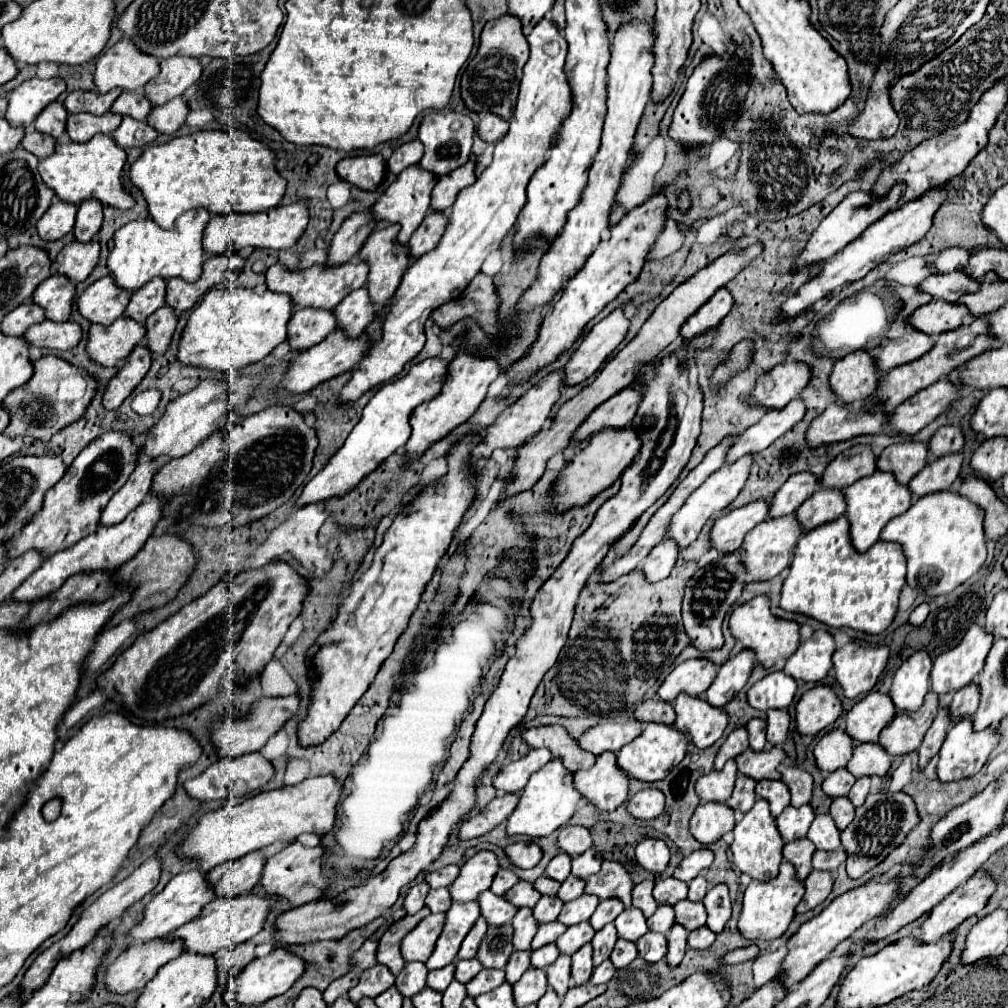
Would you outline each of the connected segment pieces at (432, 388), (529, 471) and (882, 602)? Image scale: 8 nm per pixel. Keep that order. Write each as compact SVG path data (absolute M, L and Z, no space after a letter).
M440 357L426 359L426 361L414 365L408 375L380 387L376 391L376 395L364 407L362 419L352 429L352 433L348 435L344 445L330 457L328 465L306 483L304 491L300 493L300 497L296 501L296 507L306 507L310 503L344 497L354 487L358 487L358 483L362 479L366 479L380 463L384 463L392 453L396 453L400 447L404 447L410 437L408 419L410 419L412 411L416 409L416 405L430 401L440 393L446 369L448 369L448 363L444 359L440 359Z
M756 243L756 245L748 247L748 249L742 251L742 253L728 251L726 255L718 257L714 263L710 263L708 267L704 267L702 271L698 271L694 277L690 277L688 281L684 281L682 285L678 285L678 287L670 293L670 297L664 299L664 301L656 307L656 311L652 313L652 317L642 325L640 333L638 333L614 359L610 359L610 361L602 367L602 371L598 373L598 377L596 377L590 385L586 385L576 397L572 397L570 401L566 401L566 403L560 407L560 411L558 411L556 417L554 417L552 427L548 427L546 431L542 429L542 431L540 431L538 435L534 435L530 441L526 441L524 445L520 445L516 463L514 463L514 467L512 467L512 471L510 471L510 481L504 485L504 489L502 489L502 493L500 493L500 497L498 497L498 501L504 501L504 499L508 499L508 497L512 497L512 495L518 495L518 493L522 493L522 491L532 489L534 483L542 477L544 467L546 467L546 461L548 461L552 455L564 451L564 449L570 445L572 433L574 433L576 427L584 421L584 417L588 417L598 405L602 405L606 399L610 399L612 395L616 395L620 389L626 389L626 387L632 383L632 379L634 379L634 375L636 375L636 369L642 367L646 361L652 361L656 355L660 355L660 353L680 335L680 325L682 325L690 315L694 315L726 281L730 281L732 277L736 277L736 273L740 273L740 269L742 269L748 261L752 261L756 255L760 255L760 249L762 249L760 243Z
M842 515L836 521L830 521L824 527L816 527L798 539L790 563L790 573L782 585L780 609L812 617L828 627L850 627L860 633L880 635L890 627L896 615L898 595L906 583L906 557L900 545L884 543L884 541L874 543L866 553L858 553L848 539L848 529L850 527L846 515Z

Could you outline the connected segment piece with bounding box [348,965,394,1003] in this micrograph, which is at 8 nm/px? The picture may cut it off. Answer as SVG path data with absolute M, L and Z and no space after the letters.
M376 965L372 969L366 969L360 975L360 983L348 993L348 997L352 1003L358 1003L362 997L376 999L380 993L384 993L392 985L394 985L394 975L384 965Z

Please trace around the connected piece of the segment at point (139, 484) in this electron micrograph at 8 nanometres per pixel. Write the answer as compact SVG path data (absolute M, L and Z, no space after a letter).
M144 461L134 467L126 485L110 499L110 503L102 511L100 525L108 527L124 521L126 515L132 513L146 499L146 495L150 493L152 475L156 473L156 467L158 467L156 461Z

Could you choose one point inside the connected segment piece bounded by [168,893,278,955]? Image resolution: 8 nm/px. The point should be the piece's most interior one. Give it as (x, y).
(223, 923)

